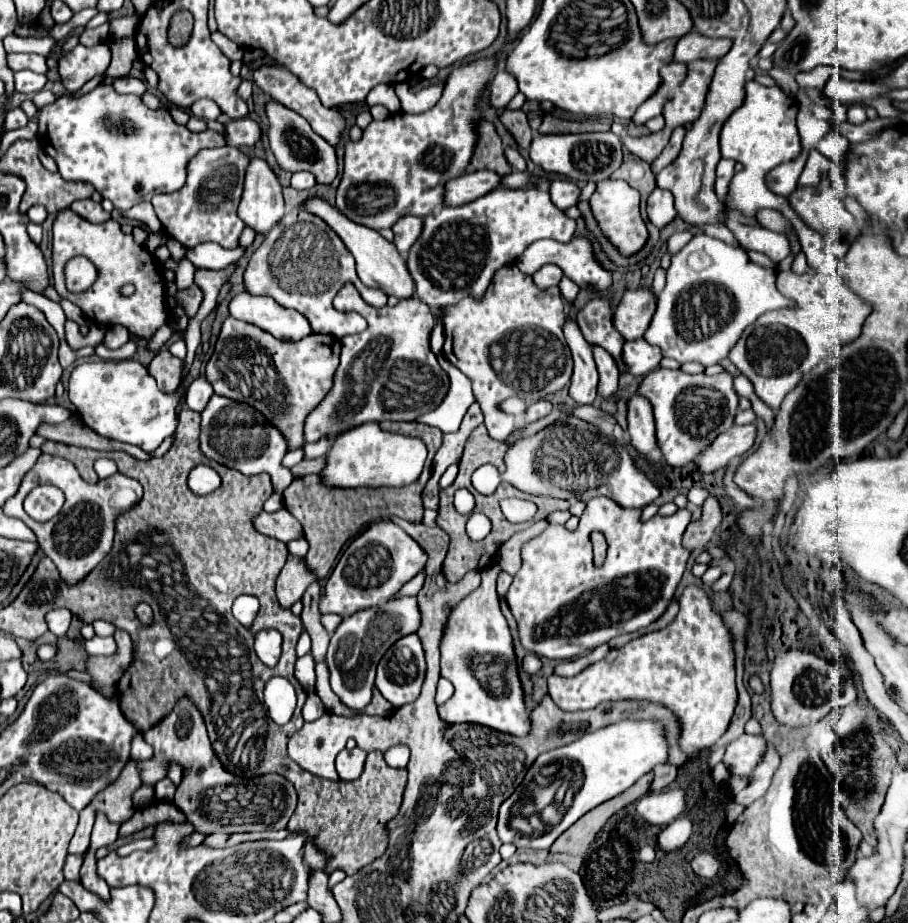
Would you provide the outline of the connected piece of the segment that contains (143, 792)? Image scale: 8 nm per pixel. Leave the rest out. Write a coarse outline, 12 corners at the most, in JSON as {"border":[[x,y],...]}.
{"border":[[154,785],[140,786],[132,796],[136,808],[156,802]]}

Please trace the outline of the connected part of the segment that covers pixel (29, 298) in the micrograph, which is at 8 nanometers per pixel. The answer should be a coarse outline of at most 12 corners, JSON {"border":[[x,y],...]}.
{"border":[[22,291],[22,301],[38,305],[46,319],[64,339],[66,315],[60,303],[44,295]]}

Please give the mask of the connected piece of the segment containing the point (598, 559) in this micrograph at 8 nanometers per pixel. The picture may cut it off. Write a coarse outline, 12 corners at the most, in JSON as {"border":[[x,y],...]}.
{"border":[[594,533],[594,563],[602,565],[606,557],[604,535]]}

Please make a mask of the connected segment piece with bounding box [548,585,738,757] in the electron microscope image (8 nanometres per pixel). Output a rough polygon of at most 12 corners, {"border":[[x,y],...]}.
{"border":[[702,589],[678,617],[570,679],[564,711],[658,703],[688,757],[738,699],[728,629]]}

